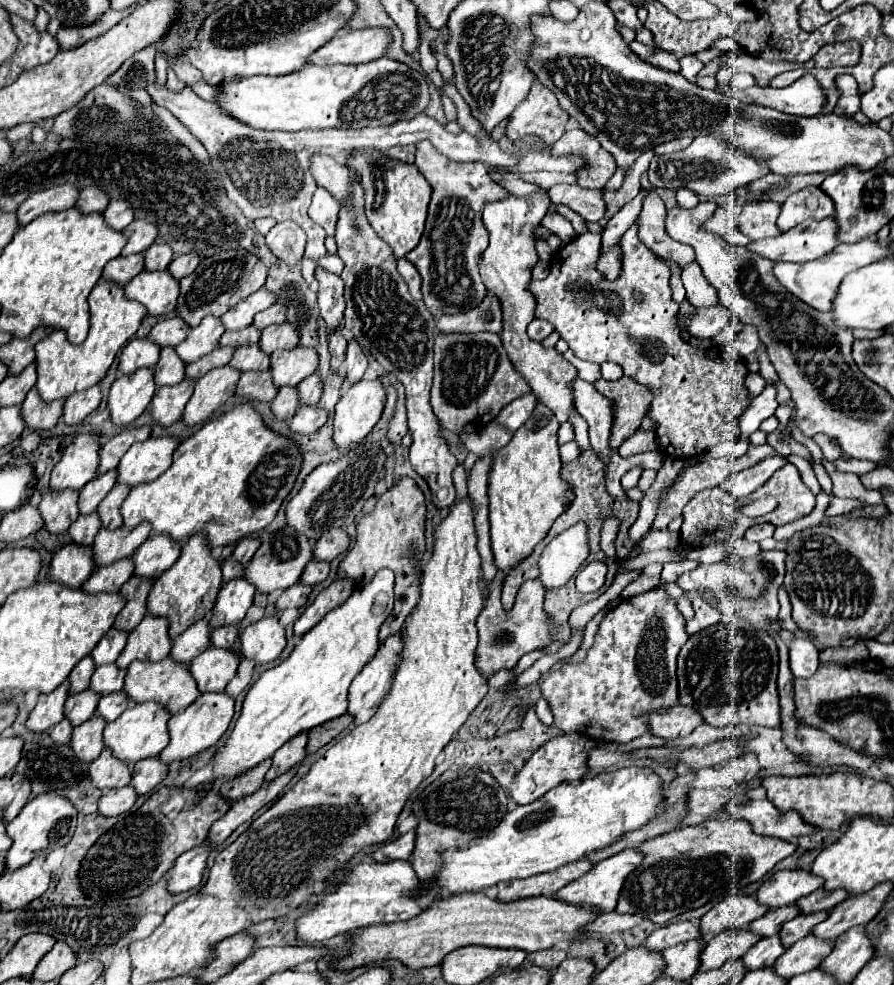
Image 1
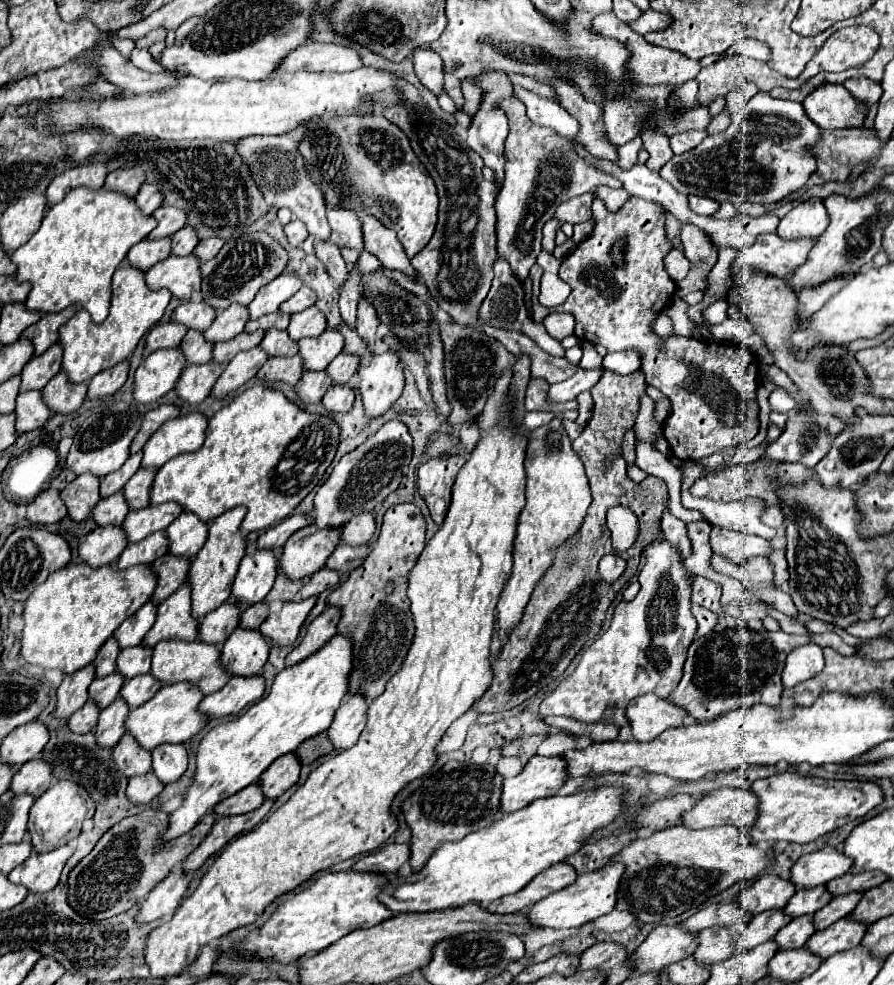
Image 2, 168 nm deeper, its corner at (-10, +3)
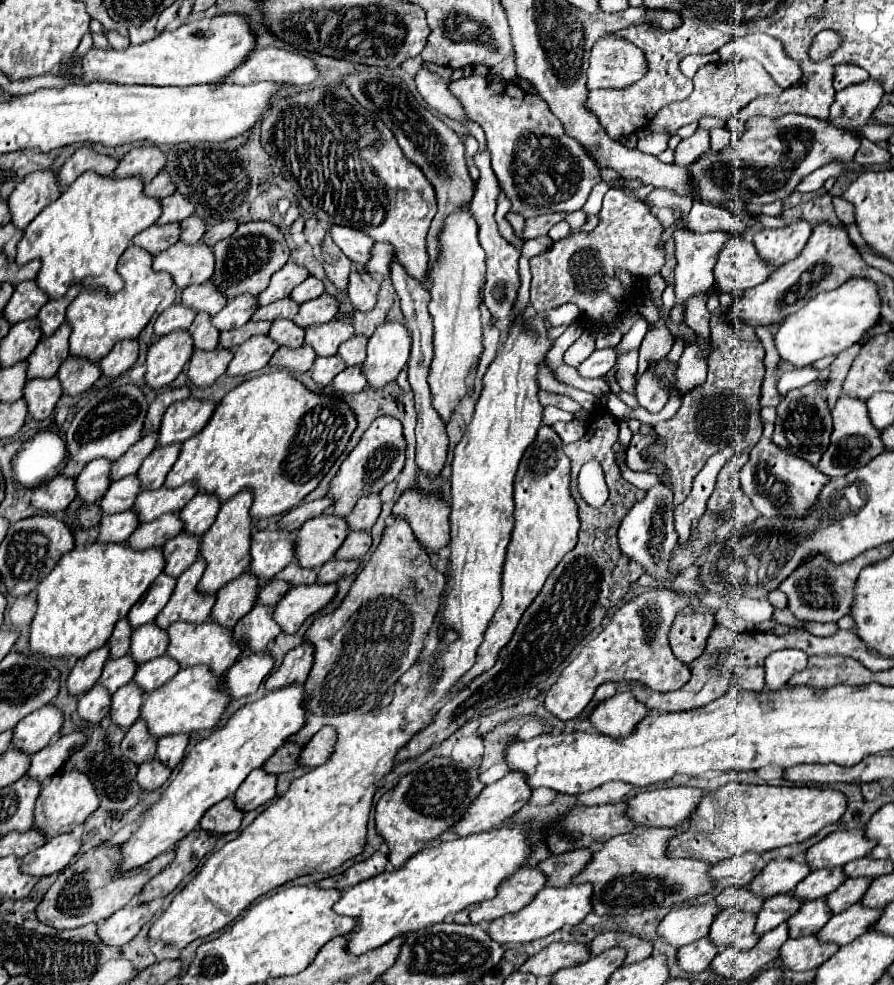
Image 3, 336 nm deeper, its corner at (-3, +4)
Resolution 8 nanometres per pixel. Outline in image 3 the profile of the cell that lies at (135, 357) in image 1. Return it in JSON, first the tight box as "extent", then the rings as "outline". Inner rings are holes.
{"extent":[154,304,196,338],"outline":[[[172,304],[170,308],[166,308],[154,322],[154,334],[160,338],[160,336],[166,336],[174,330],[186,330],[190,326],[190,322],[194,320],[196,312],[182,306],[182,304]]]}

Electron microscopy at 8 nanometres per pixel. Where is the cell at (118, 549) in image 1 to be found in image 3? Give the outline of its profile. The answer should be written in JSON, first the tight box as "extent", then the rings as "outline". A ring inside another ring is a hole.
{"extent":[132,486,198,524],"outline":[[[180,486],[178,490],[166,490],[166,488],[144,490],[138,494],[132,512],[144,524],[154,518],[160,518],[162,514],[182,510],[182,506],[186,506],[196,496],[196,492],[198,490],[194,490],[194,486]]]}

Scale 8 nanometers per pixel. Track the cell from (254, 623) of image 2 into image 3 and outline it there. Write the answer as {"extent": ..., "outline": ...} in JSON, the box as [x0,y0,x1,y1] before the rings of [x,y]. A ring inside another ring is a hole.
{"extent":[256,580,288,606],"outline":[[[272,580],[268,582],[260,592],[258,592],[258,598],[256,598],[256,604],[258,606],[276,606],[276,602],[286,594],[288,590],[288,584],[282,582],[282,580]]]}

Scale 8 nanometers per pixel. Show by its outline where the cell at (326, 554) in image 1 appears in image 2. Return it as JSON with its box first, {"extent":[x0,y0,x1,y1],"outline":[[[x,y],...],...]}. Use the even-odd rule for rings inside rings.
{"extent":[341,513,375,545],"outline":[[[373,513],[357,515],[357,519],[351,519],[349,523],[345,523],[341,533],[343,533],[343,539],[341,539],[343,543],[349,543],[349,545],[367,543],[375,533],[375,515]]]}

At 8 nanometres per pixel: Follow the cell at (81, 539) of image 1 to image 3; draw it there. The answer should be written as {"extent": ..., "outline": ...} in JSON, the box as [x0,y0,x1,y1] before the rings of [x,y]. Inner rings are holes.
{"extent":[100,476,140,514],"outline":[[[126,476],[118,482],[114,482],[108,492],[104,494],[104,498],[100,500],[100,508],[104,514],[118,514],[118,512],[126,512],[132,508],[134,498],[138,496],[140,486],[138,486],[138,478],[136,476]]]}

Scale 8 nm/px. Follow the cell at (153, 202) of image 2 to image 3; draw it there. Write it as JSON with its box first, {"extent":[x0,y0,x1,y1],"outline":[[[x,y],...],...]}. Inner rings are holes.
{"extent":[144,172,176,200],"outline":[[[158,172],[156,178],[144,186],[144,194],[152,196],[156,200],[162,200],[162,198],[174,194],[174,192],[176,192],[174,184],[170,182],[170,176],[166,172]]]}

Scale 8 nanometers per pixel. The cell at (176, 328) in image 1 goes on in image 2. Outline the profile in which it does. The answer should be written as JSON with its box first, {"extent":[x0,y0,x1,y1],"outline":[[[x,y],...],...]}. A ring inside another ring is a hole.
{"extent":[173,301,217,331],"outline":[[[185,301],[175,309],[173,321],[183,323],[189,329],[205,331],[215,321],[215,315],[217,315],[217,311],[213,307],[209,307],[205,301]]]}

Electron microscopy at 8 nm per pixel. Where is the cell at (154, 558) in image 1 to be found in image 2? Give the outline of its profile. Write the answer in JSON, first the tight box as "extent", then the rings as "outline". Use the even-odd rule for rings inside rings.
{"extent":[167,513,209,559],"outline":[[[181,513],[167,527],[167,535],[169,535],[169,541],[171,541],[169,543],[169,551],[173,555],[183,555],[183,557],[191,559],[205,545],[207,529],[209,529],[209,525],[201,523],[201,519]]]}

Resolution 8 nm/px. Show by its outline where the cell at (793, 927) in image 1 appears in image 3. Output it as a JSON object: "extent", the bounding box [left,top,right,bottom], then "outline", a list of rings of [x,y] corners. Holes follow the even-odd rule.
{"extent":[826,878,870,914],"outline":[[[850,878],[850,880],[846,880],[840,888],[836,888],[832,894],[826,896],[826,906],[830,908],[832,914],[844,912],[846,908],[850,908],[852,904],[862,900],[868,884],[870,884],[870,880],[866,880],[866,878]]]}

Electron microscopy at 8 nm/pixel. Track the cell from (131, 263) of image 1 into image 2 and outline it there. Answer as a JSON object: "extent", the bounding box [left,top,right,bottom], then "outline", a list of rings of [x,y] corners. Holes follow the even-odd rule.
{"extent":[127,237,171,271],"outline":[[[171,237],[165,239],[143,239],[139,241],[129,253],[127,253],[127,261],[143,271],[147,271],[149,267],[153,267],[157,261],[163,261],[167,255],[171,255]]]}

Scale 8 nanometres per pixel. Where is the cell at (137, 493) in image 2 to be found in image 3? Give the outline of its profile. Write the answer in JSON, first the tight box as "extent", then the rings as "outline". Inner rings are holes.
{"extent":[136,446,180,490],"outline":[[[166,446],[166,450],[154,450],[136,472],[136,478],[140,480],[140,490],[158,490],[170,472],[170,466],[174,466],[178,458],[180,446]]]}

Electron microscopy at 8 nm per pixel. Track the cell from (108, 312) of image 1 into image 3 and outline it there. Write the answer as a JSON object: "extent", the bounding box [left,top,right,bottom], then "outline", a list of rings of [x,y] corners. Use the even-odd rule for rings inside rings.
{"extent":[66,246,174,362],"outline":[[[128,246],[119,259],[117,271],[124,280],[124,288],[114,296],[102,294],[102,290],[82,290],[66,308],[66,324],[70,324],[70,356],[88,362],[100,362],[116,342],[136,340],[142,328],[156,314],[158,304],[174,282],[166,272],[152,270],[152,256],[138,248]]]}

